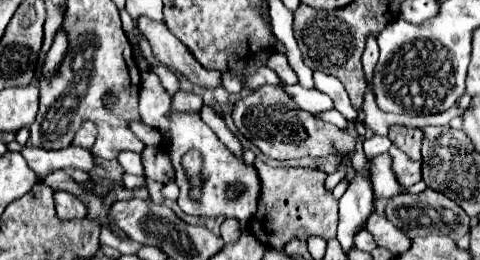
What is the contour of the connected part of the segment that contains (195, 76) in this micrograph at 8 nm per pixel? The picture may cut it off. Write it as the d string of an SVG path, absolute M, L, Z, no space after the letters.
M141 16L137 20L137 28L149 40L153 54L161 64L165 64L169 68L173 66L185 78L189 78L193 84L199 84L203 88L215 88L221 84L221 72L203 68L193 58L189 48L185 44L181 44L163 22L155 22L155 20L149 20L147 16Z

